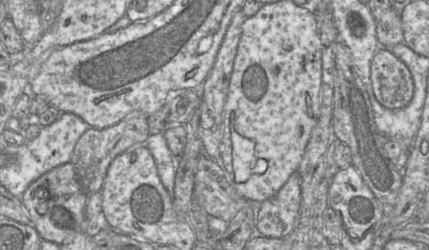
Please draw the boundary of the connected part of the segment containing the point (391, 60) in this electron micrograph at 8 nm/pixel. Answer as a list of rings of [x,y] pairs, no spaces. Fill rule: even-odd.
[[[380,48],[373,57],[371,81],[376,99],[386,108],[401,109],[413,98],[411,72],[388,48]]]

